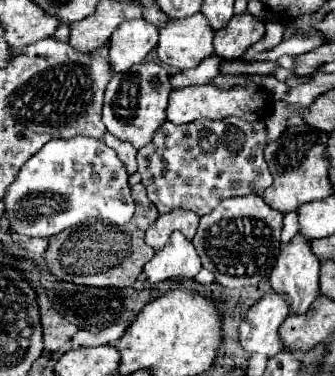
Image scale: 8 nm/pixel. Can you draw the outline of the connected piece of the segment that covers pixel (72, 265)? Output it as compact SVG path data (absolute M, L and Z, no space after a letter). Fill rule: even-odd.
M141 183L133 185L131 189L137 209L129 223L79 225L49 237L49 247L43 253L43 259L53 277L73 285L91 285L91 287L131 287L135 283L135 279L143 271L143 265L155 255L155 251L145 245L143 237L145 231L157 221L159 213L155 205L147 199L145 187Z

